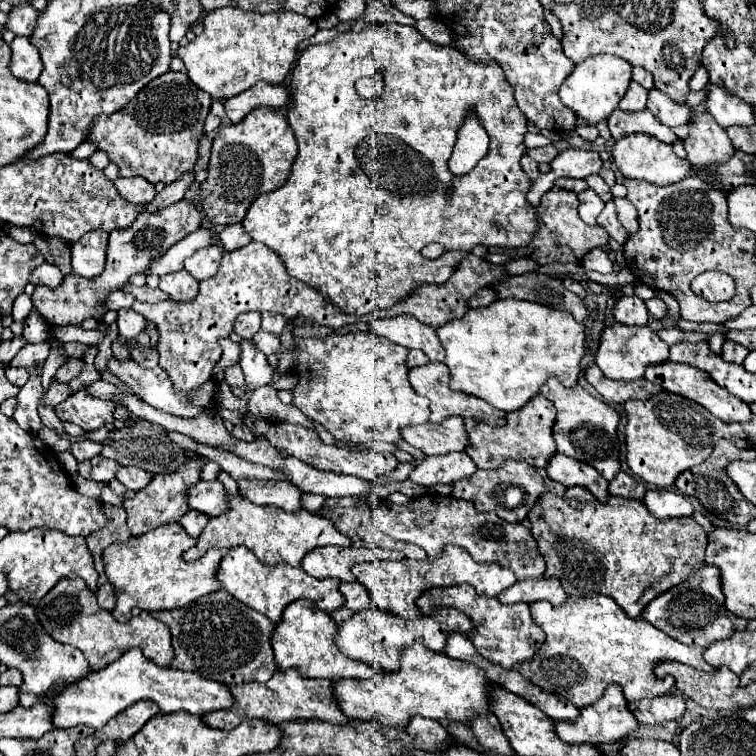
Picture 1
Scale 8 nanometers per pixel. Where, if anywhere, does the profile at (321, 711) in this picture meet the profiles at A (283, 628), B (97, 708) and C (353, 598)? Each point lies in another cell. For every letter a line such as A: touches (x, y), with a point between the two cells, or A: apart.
A: touches (303, 675)
B: touches (224, 708)
C: apart

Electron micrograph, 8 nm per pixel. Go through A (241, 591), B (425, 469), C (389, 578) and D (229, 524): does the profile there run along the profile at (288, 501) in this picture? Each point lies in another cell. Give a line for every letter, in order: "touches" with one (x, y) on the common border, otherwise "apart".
A: apart
B: apart
C: apart
D: touches (264, 504)

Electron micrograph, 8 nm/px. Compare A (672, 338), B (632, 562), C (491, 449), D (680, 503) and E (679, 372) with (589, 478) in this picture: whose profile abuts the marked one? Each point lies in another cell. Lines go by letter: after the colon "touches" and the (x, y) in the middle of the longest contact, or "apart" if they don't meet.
A: apart
B: touches (589, 492)
C: touches (550, 458)
D: apart
E: apart

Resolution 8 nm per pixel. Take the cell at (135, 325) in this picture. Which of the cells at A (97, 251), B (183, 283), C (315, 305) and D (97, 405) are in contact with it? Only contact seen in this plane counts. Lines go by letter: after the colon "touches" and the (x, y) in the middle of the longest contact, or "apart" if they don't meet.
A: apart
B: apart
C: touches (140, 315)
D: apart

